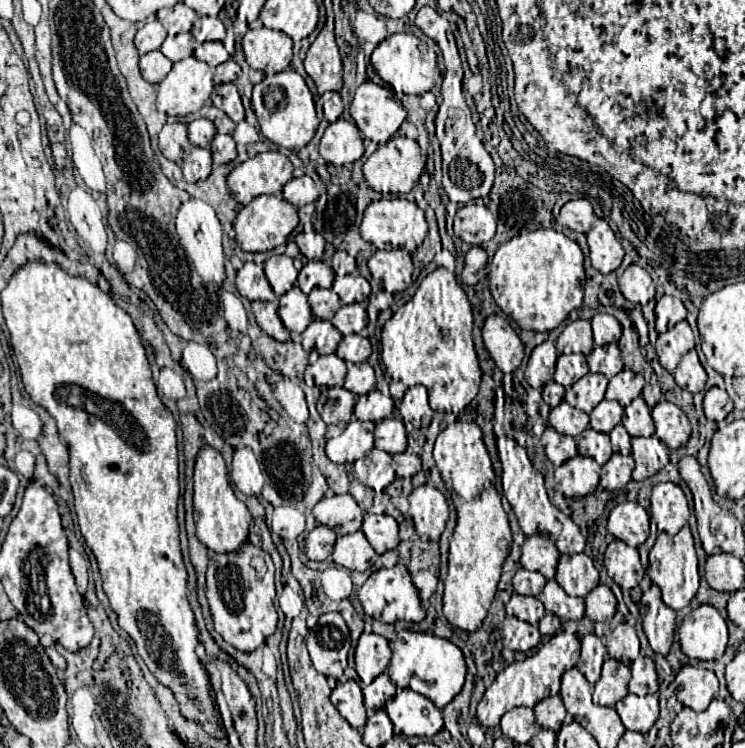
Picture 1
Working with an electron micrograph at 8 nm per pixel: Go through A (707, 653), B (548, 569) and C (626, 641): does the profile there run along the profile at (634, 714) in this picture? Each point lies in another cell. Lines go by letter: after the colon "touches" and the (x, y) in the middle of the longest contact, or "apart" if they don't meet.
A: apart
B: apart
C: apart

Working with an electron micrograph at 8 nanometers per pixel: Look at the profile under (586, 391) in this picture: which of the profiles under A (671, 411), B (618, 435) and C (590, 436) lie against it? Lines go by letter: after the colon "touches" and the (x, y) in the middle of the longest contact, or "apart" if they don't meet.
A: apart
B: apart
C: apart

